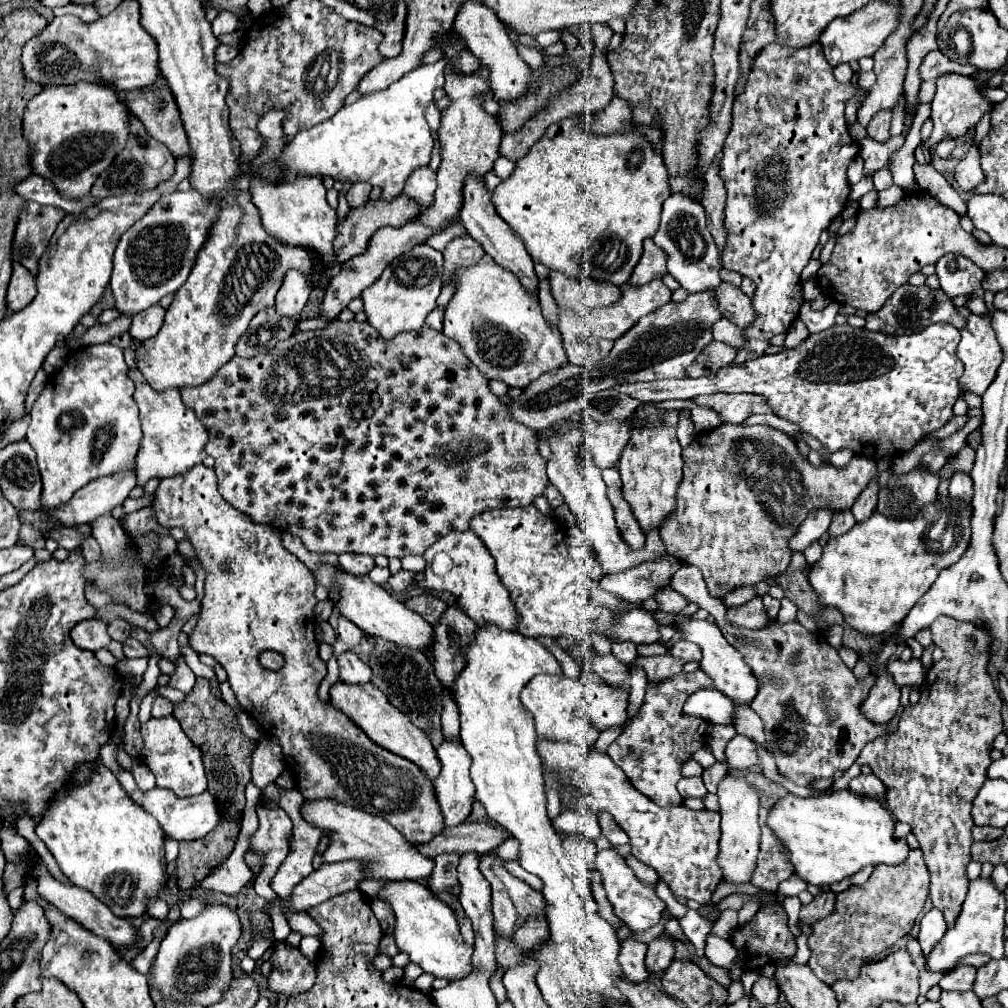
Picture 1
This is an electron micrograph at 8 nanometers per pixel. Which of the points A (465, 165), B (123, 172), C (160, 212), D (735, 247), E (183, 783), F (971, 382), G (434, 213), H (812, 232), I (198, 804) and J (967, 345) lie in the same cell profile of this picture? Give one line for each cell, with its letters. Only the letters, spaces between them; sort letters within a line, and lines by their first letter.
A G
B
C
D H
E
F J
I

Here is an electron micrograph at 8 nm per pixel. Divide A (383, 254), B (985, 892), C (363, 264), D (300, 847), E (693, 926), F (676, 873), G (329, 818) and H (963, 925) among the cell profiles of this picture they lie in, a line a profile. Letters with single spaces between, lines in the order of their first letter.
A C
B H
D
E
F
G

